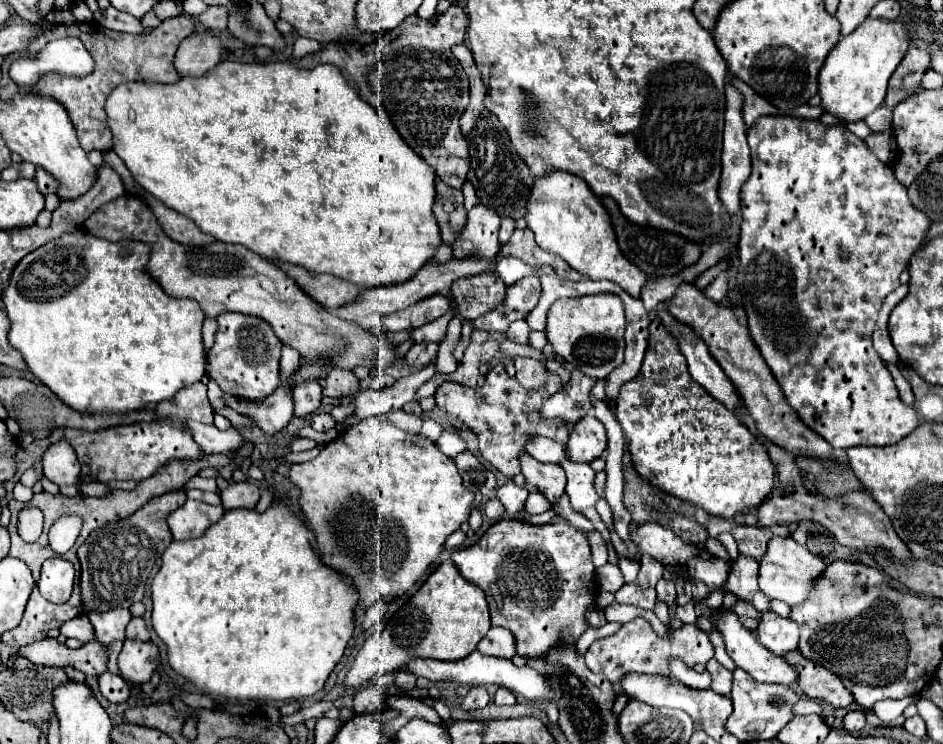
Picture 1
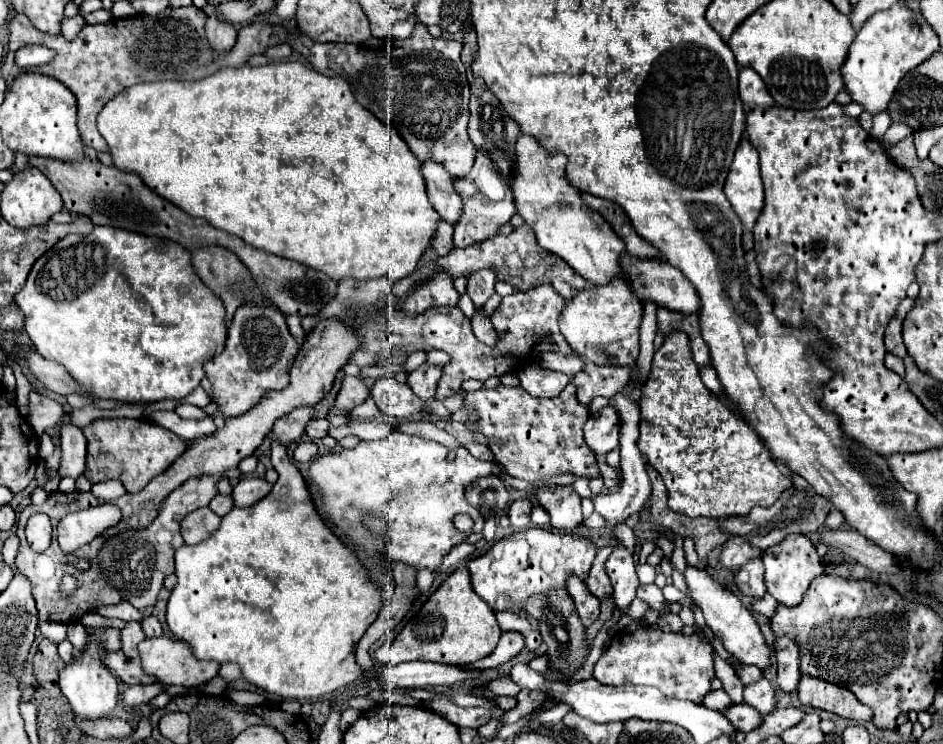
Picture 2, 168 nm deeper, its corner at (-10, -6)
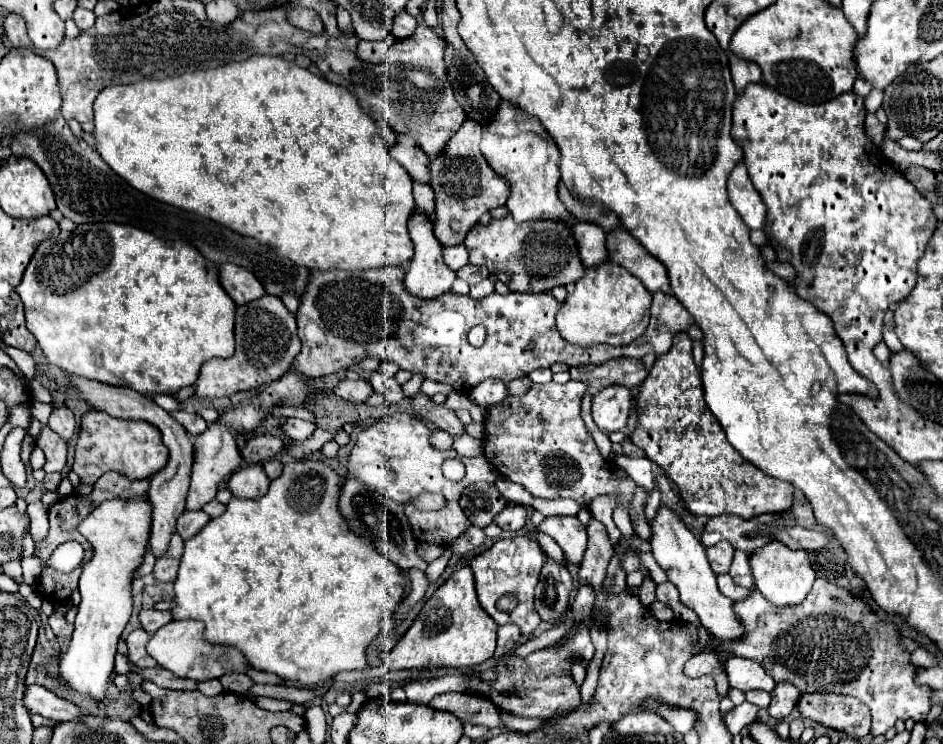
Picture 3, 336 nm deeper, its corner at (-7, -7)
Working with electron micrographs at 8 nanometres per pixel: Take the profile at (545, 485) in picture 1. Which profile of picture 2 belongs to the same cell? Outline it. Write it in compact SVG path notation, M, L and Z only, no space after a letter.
M572 487L540 489L536 491L538 503L550 513L550 525L558 531L574 531L582 523L580 495Z

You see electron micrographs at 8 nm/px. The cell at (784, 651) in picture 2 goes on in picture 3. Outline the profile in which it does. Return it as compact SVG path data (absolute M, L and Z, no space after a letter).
M777 684L775 690L771 692L771 696L773 696L773 700L767 708L769 716L775 720L785 720L793 712L793 708L797 706L801 692L791 684Z

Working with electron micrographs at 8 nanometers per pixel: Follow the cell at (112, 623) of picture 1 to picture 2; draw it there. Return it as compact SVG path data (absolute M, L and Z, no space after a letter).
M128 621L126 627L120 629L120 641L122 641L122 651L130 657L136 657L138 651L136 651L136 645L144 639L144 631L140 627L138 621Z

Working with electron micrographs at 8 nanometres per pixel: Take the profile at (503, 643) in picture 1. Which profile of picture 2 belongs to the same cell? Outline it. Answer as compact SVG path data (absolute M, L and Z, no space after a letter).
M514 631L502 633L498 647L496 647L488 657L476 661L474 665L476 665L478 669L494 669L494 667L498 667L498 665L508 663L510 659L514 659L524 647L526 647L526 645L524 645L522 635L518 635L518 633L514 633Z

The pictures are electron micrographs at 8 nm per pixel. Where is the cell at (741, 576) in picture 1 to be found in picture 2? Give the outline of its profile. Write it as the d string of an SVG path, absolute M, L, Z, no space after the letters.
M752 559L750 563L742 565L736 573L736 585L746 597L762 599L766 595L766 583L764 583L764 567L762 559Z

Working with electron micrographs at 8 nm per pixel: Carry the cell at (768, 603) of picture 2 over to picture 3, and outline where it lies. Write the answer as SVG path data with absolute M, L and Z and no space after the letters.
M719 574L719 576L717 576L717 584L719 584L719 590L721 590L727 598L731 598L731 600L743 600L743 596L749 596L749 594L751 594L751 590L735 584L729 574Z

